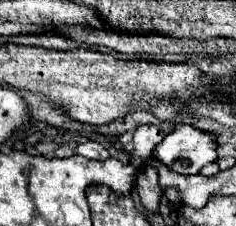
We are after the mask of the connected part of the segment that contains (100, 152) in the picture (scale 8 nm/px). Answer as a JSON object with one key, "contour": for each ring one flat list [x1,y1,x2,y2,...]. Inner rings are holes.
{"contour":[[85,141,85,143,81,143,77,147,77,153,83,155,83,157,87,157,87,159,97,159,97,161,109,159,107,149,101,143,97,143,97,141]]}

